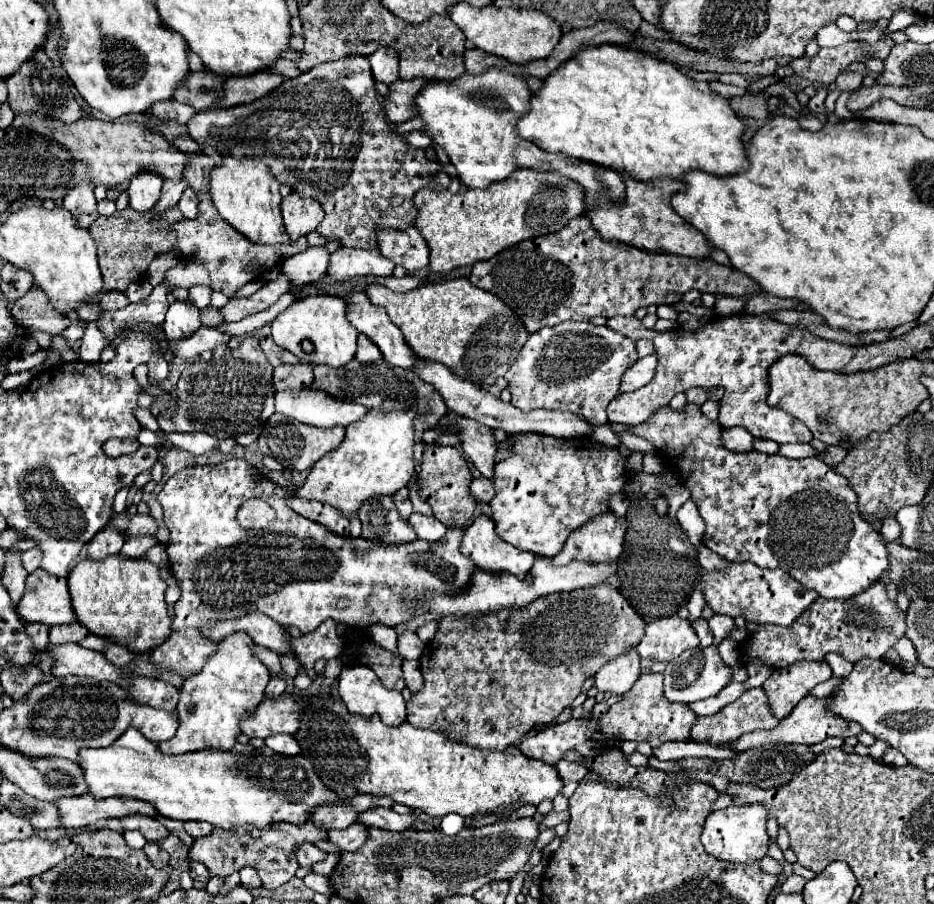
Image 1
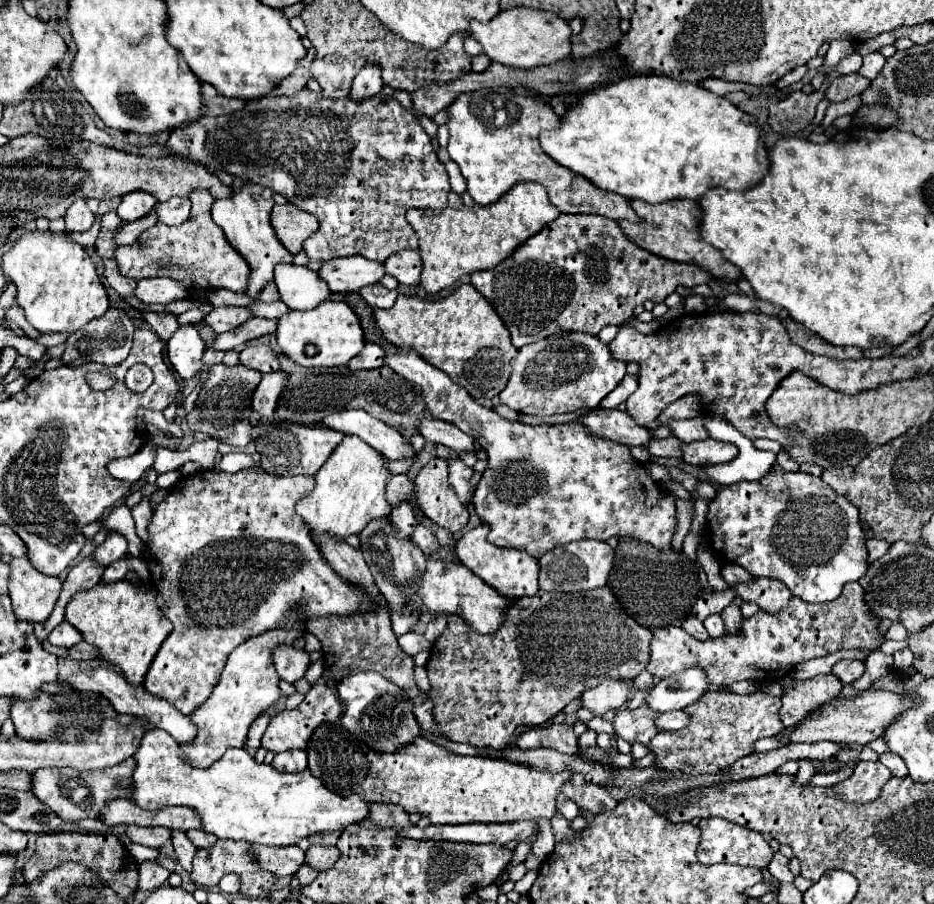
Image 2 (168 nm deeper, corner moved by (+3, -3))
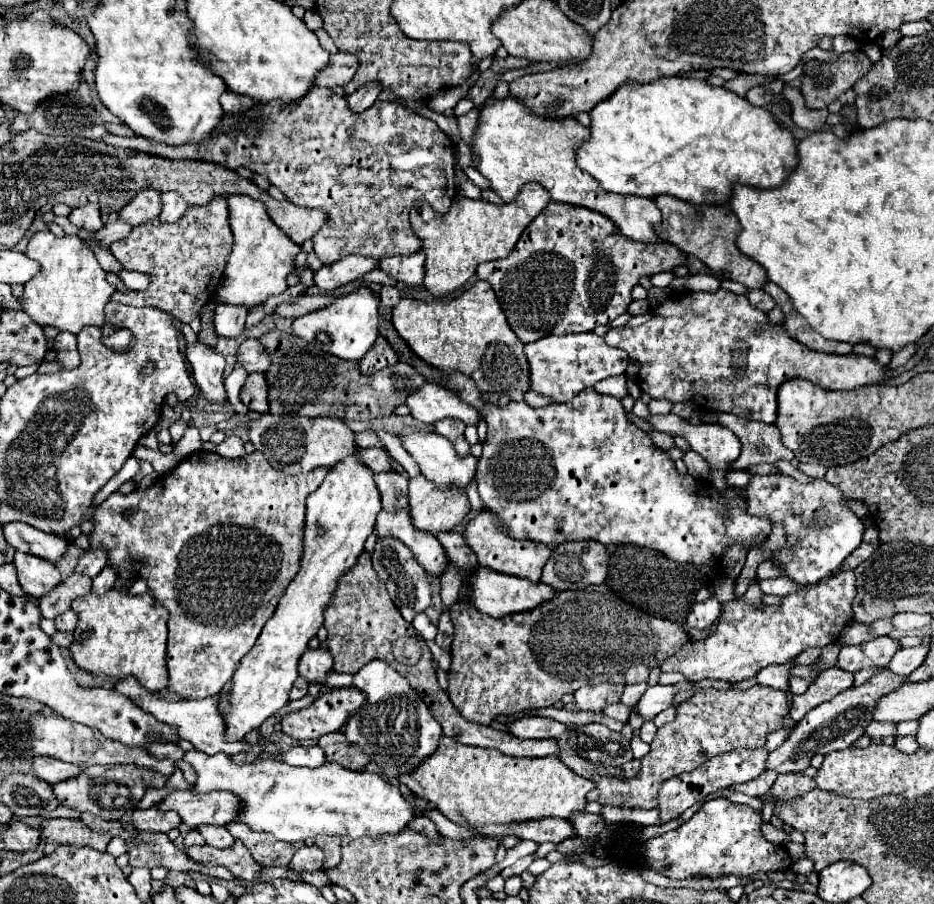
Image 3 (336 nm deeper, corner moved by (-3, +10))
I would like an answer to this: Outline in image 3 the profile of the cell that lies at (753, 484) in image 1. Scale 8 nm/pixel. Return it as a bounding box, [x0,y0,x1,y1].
[743,475,863,585]

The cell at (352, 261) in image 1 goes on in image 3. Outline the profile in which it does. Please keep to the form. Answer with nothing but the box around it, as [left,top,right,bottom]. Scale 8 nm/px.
[315,255,377,291]

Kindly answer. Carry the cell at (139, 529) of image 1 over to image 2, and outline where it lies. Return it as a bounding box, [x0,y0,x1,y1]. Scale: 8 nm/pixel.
[93,532,129,566]

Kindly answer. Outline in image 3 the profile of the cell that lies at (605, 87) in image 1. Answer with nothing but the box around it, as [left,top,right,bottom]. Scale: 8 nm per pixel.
[577,77,799,205]

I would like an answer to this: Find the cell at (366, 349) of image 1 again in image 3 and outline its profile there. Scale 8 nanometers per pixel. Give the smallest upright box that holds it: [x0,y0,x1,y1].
[361,337,397,373]

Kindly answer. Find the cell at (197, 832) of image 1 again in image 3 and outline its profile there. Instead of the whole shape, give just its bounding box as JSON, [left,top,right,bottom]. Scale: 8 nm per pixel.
[199,825,235,849]

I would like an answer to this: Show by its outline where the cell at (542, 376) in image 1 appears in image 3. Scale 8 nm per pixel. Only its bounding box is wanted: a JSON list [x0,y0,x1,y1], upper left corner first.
[525,333,629,403]

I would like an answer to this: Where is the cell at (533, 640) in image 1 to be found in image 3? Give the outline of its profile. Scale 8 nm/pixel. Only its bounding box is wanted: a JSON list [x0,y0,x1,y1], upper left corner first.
[449,585,691,725]

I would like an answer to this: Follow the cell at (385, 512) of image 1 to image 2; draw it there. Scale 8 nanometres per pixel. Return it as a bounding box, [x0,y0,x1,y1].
[359,516,425,634]

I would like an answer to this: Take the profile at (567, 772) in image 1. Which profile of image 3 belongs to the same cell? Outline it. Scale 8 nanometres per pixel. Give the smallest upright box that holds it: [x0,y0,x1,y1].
[587,685,787,809]

